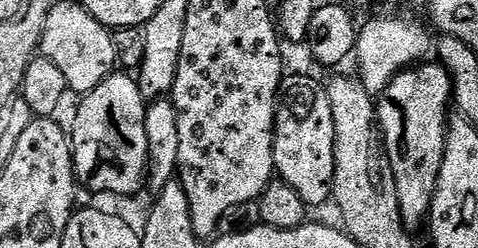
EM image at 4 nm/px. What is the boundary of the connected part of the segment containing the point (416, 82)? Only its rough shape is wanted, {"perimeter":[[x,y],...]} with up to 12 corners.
{"perimeter":[[440,64],[376,102],[406,228],[427,221],[452,110]]}

